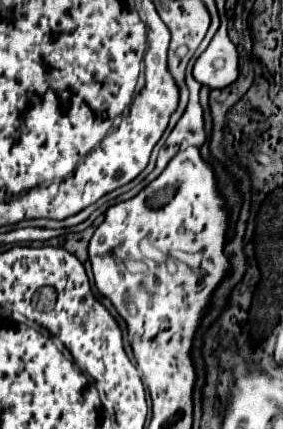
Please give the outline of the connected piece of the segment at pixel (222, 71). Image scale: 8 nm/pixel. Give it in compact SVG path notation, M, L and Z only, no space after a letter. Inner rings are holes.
M223 19L209 47L195 61L193 77L209 89L223 89L237 79L239 75L237 61L239 61L239 55L227 35L227 25Z

